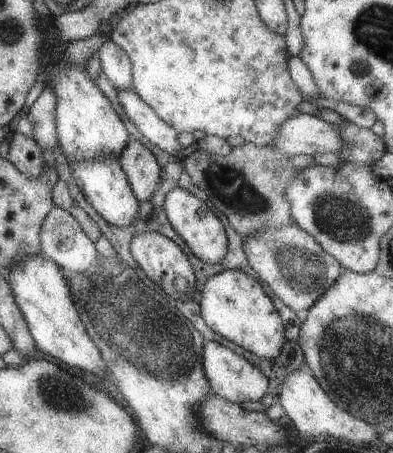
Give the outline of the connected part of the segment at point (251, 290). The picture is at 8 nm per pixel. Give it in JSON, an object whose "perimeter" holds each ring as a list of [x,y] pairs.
{"perimeter":[[[223,270],[215,276],[209,276],[200,291],[200,320],[219,336],[241,346],[243,350],[263,358],[275,360],[281,354],[285,342],[283,322],[271,299],[267,296],[263,284],[245,276],[241,270]]]}

